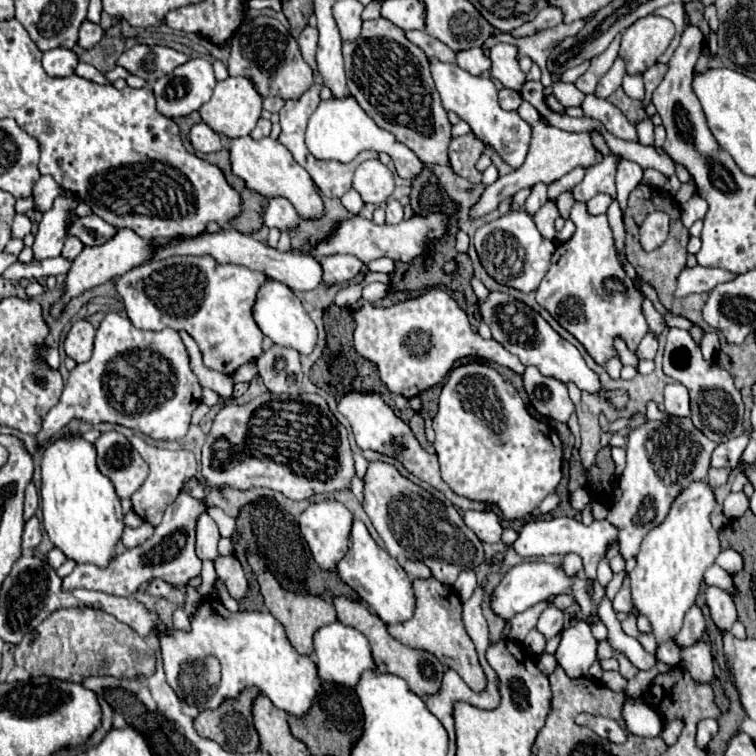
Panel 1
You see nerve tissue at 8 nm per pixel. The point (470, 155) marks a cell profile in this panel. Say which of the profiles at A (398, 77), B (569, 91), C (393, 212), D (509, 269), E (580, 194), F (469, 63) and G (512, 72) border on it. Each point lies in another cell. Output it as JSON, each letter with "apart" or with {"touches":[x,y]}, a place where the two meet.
{"A":{"touches":[447,150]},"B":"apart","C":"apart","D":"apart","E":"apart","F":"apart","G":"apart"}

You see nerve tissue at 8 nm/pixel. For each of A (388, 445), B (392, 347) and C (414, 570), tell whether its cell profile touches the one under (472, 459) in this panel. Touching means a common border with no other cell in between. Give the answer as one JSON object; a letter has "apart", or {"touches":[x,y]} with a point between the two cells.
{"A":{"touches":[450,487]},"B":{"touches":[486,362]},"C":"apart"}

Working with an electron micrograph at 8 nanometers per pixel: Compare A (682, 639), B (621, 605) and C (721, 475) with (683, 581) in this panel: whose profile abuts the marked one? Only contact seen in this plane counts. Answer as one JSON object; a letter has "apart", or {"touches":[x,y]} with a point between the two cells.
{"A":{"touches":[682,621]},"B":{"touches":[630,590]},"C":{"touches":[709,485]}}

